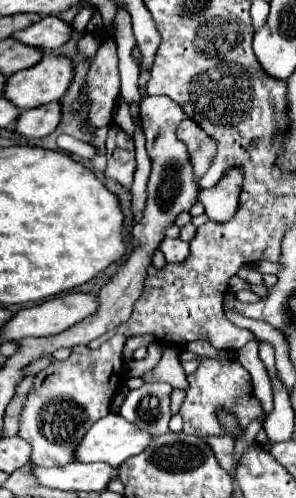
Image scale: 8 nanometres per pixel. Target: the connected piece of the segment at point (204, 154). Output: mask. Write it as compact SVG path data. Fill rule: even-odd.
M186 117L178 125L178 139L182 139L182 143L186 143L186 147L190 151L194 179L200 179L212 161L210 157L214 155L214 149L216 149L214 141L210 141L210 137L206 137L204 131L190 117Z

